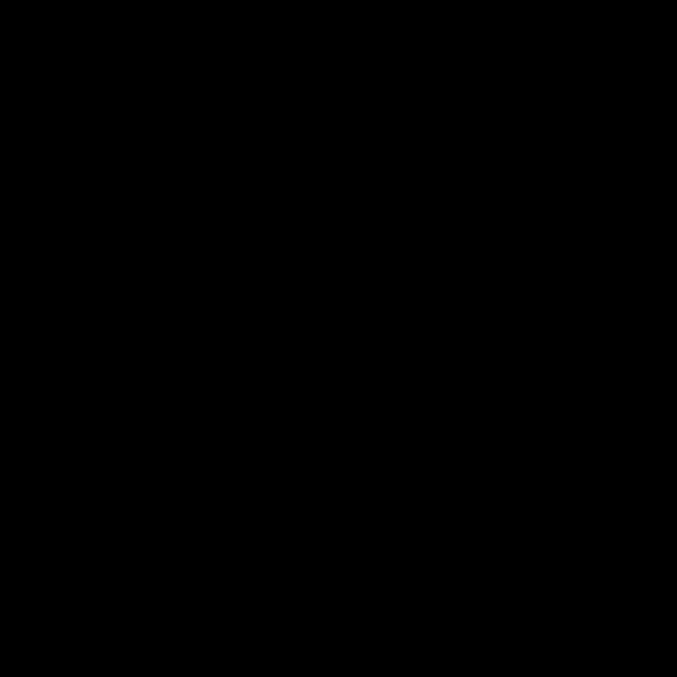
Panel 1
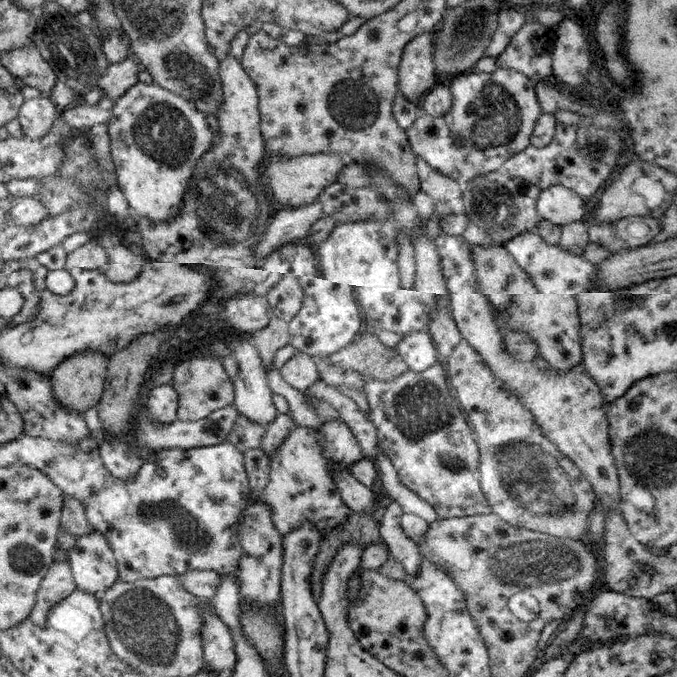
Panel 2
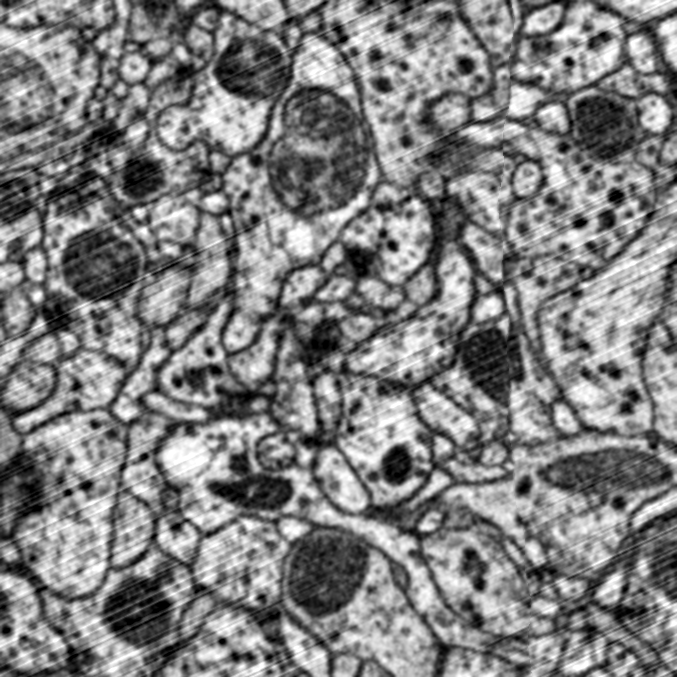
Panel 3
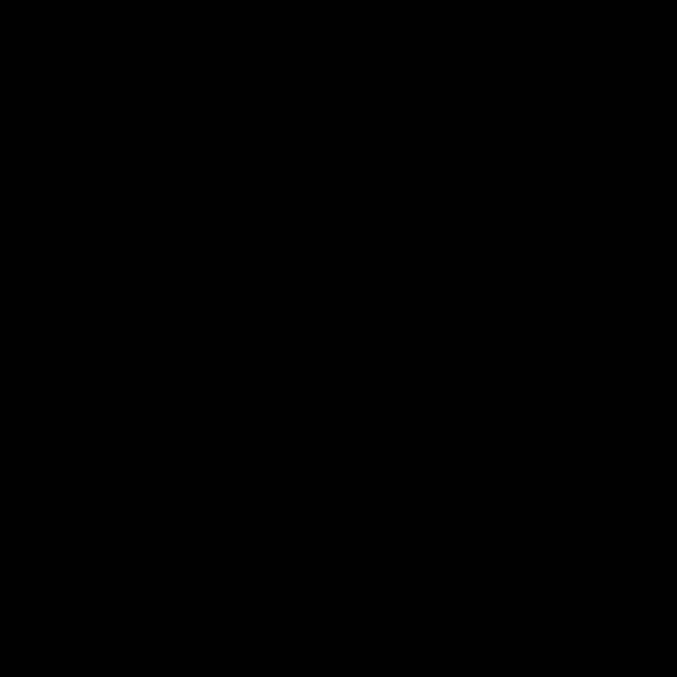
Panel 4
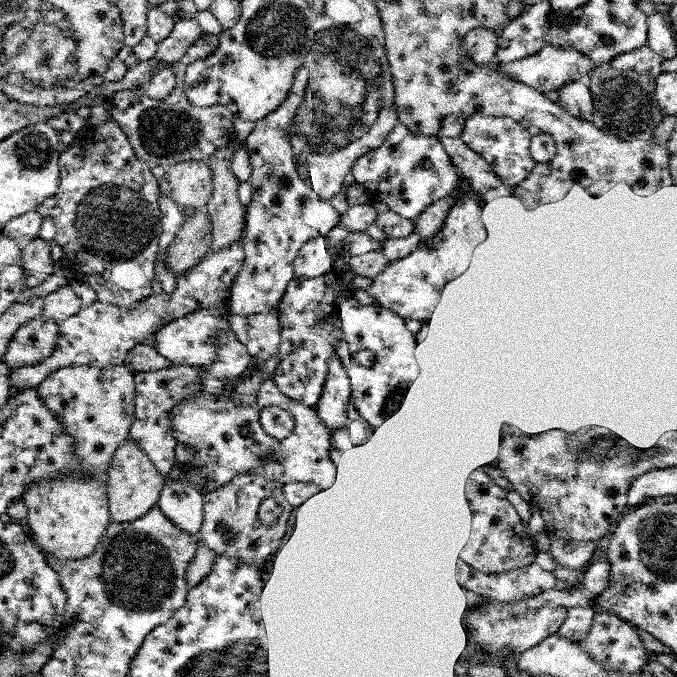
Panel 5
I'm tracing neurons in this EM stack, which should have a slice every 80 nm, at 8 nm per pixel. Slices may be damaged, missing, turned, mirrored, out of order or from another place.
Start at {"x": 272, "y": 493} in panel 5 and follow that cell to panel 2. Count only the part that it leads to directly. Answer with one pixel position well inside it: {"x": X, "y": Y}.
{"x": 157, "y": 627}

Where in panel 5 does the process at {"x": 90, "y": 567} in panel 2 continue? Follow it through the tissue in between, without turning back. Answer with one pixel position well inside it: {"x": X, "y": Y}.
{"x": 182, "y": 505}

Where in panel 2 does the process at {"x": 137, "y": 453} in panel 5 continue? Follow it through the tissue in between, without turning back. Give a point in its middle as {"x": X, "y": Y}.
{"x": 59, "y": 584}

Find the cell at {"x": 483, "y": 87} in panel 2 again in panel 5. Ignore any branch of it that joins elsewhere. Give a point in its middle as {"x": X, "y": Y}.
{"x": 612, "y": 25}

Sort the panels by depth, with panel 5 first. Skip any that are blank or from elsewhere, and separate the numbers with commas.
5, 3, 2

